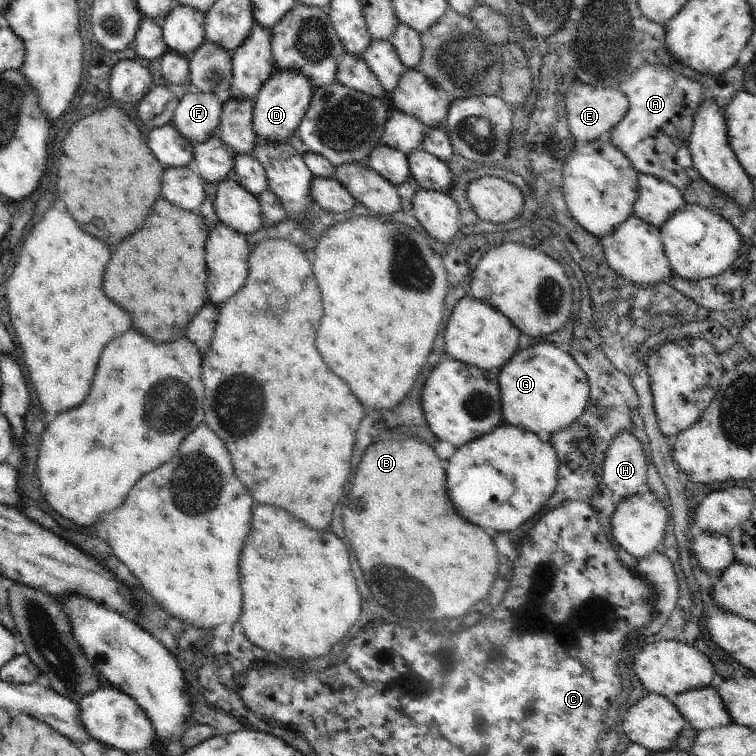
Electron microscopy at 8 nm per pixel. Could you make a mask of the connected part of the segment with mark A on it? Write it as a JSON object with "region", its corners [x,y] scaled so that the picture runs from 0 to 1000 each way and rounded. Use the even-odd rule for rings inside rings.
{"region":[[[852,85],[825,106],[819,118],[832,130],[832,144],[831,151],[810,172],[807,188],[831,209],[841,228],[886,241],[903,254],[915,238],[893,216],[893,208],[897,197],[911,190],[915,156],[931,132],[931,116],[919,104],[909,103],[882,87]]]}

